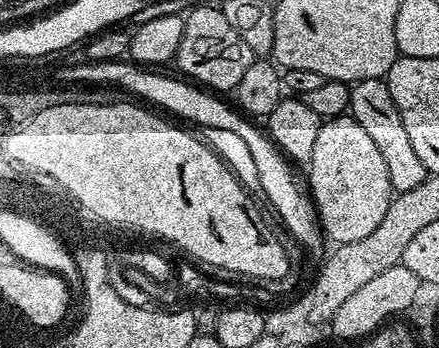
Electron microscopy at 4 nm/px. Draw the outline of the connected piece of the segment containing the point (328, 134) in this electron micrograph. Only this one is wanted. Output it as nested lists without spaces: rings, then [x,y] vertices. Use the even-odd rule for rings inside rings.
[[[340,116],[324,121],[321,132],[317,132],[317,145],[313,148],[309,169],[309,194],[317,211],[317,221],[322,233],[330,241],[332,238],[332,243],[362,240],[364,236],[369,236],[369,232],[373,232],[373,228],[377,228],[377,224],[381,224],[385,212],[389,212],[393,191],[389,184],[389,172],[385,169],[385,160],[381,156],[381,151],[373,144],[373,139],[365,133],[365,128],[361,128],[361,124],[357,124],[354,118]]]

